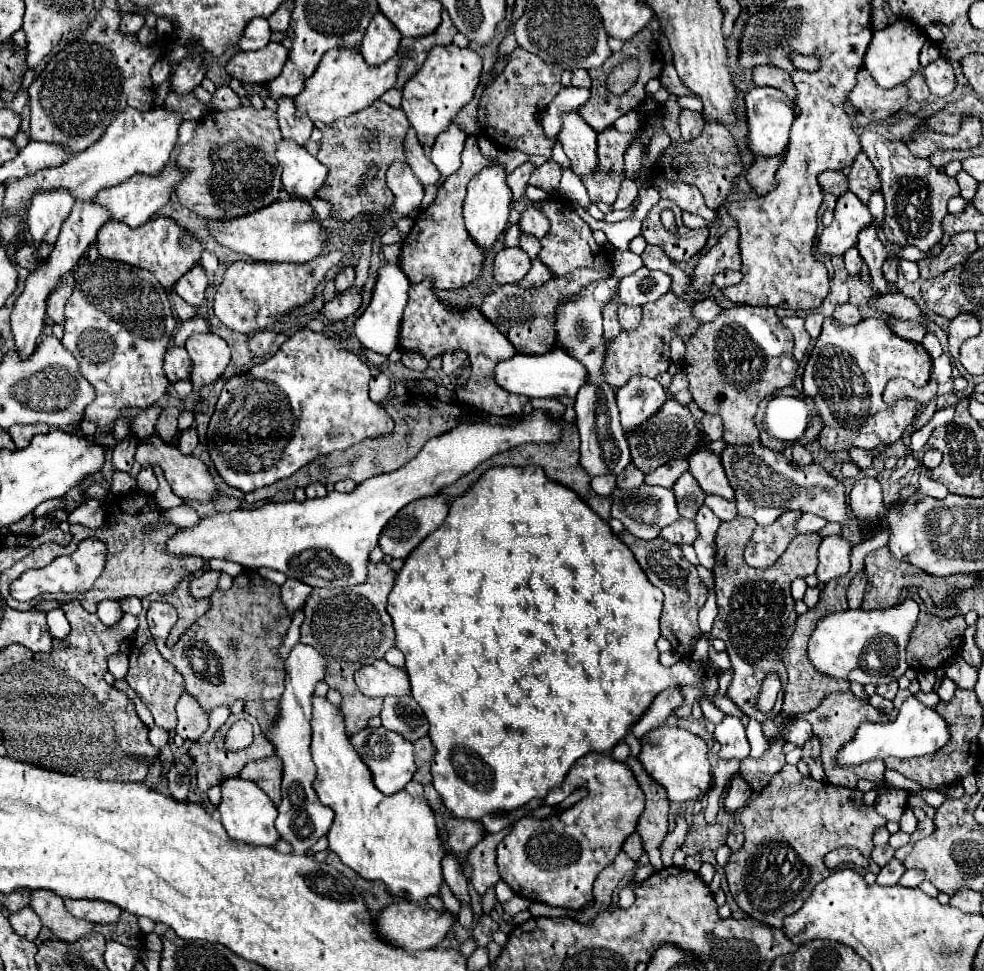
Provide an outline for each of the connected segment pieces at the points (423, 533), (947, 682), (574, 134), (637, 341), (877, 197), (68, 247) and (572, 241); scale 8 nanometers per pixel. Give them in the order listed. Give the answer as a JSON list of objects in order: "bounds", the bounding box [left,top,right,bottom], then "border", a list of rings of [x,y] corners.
[{"bounds":[379,496,449,560],"border":[[[429,496],[407,504],[387,522],[379,536],[379,548],[391,558],[405,560],[423,538],[437,530],[449,512],[449,504],[443,496]]]},{"bounds":[937,678,957,702],"border":[[[945,678],[945,680],[941,682],[941,686],[939,686],[937,694],[939,694],[939,698],[941,698],[943,702],[949,702],[949,700],[953,698],[955,690],[957,690],[957,684],[955,684],[951,678]]]},{"bounds":[557,110,597,176],"border":[[[577,110],[561,114],[563,126],[557,140],[563,144],[565,154],[571,160],[571,170],[577,176],[591,174],[597,166],[597,132],[581,118]]]},{"bounds":[605,292,699,388],"border":[[[671,292],[663,294],[663,298],[659,298],[657,302],[643,306],[641,324],[635,330],[619,332],[619,336],[609,342],[607,360],[605,360],[607,382],[613,388],[619,388],[619,386],[623,386],[623,382],[627,382],[627,378],[631,378],[635,374],[647,374],[647,376],[655,378],[657,374],[665,372],[669,368],[669,362],[671,362],[669,340],[671,340],[671,334],[675,334],[673,326],[679,322],[685,324],[683,332],[681,332],[685,342],[699,328],[699,322],[693,322],[693,318],[691,318],[691,306],[693,306],[693,302],[679,302],[679,298],[675,298]]]},{"bounds":[869,192,885,230],"border":[[[875,192],[869,200],[869,212],[875,216],[875,226],[879,230],[883,230],[883,218],[885,218],[885,202],[883,202],[883,194]]]},{"bounds":[11,198,109,358],"border":[[[93,198],[91,200],[77,200],[69,218],[63,222],[59,238],[51,250],[51,254],[47,256],[47,260],[43,264],[39,264],[25,280],[25,288],[21,292],[21,296],[17,298],[13,312],[11,312],[11,330],[15,336],[15,344],[17,344],[17,352],[21,354],[21,358],[27,358],[33,354],[37,340],[41,336],[43,330],[43,318],[45,318],[45,310],[47,310],[47,298],[51,296],[51,292],[59,286],[61,278],[67,272],[73,272],[77,262],[83,258],[83,254],[87,252],[87,248],[95,242],[99,228],[109,220],[109,210],[101,204],[97,204]]]},{"bounds":[533,196,605,276],"border":[[[549,196],[541,202],[535,202],[533,204],[537,210],[541,210],[549,222],[551,222],[551,228],[547,232],[545,238],[541,238],[541,252],[539,252],[539,260],[549,266],[553,270],[555,276],[563,276],[575,268],[599,268],[599,266],[605,266],[605,252],[603,248],[593,240],[593,232],[591,228],[587,226],[587,222],[575,212],[573,204],[563,198],[563,196]]]}]

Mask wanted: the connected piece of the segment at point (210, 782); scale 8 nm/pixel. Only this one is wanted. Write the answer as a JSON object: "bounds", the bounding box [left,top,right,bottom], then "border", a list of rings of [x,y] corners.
{"bounds":[189,728,275,792],"border":[[[223,728],[215,734],[211,744],[205,744],[205,746],[193,744],[189,754],[195,760],[195,768],[197,768],[197,788],[201,792],[207,792],[223,778],[239,774],[239,770],[247,762],[275,754],[275,748],[271,748],[271,744],[265,740],[263,734],[255,734],[251,746],[231,752],[225,746],[225,728]]]}

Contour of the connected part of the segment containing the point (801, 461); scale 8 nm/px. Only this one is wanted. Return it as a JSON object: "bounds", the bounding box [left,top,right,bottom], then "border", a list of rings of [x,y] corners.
{"bounds":[793,444,813,466],"border":[[[793,444],[793,462],[799,466],[809,466],[813,460],[811,460],[811,454],[805,450],[805,446]]]}

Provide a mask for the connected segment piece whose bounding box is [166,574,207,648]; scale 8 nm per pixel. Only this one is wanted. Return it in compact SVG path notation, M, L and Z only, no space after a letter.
M191 574L185 576L185 580L179 584L179 590L175 592L175 608L177 608L177 612L179 612L179 620L177 620L177 624L171 629L166 640L166 645L169 648L176 644L195 620L199 620L199 618L205 616L205 612L207 612L207 610L197 610L195 598L189 594L190 578Z

